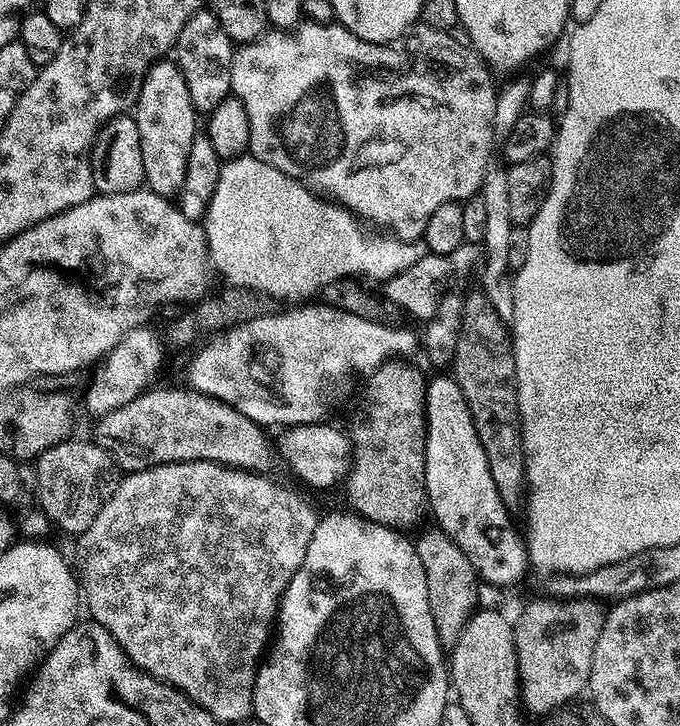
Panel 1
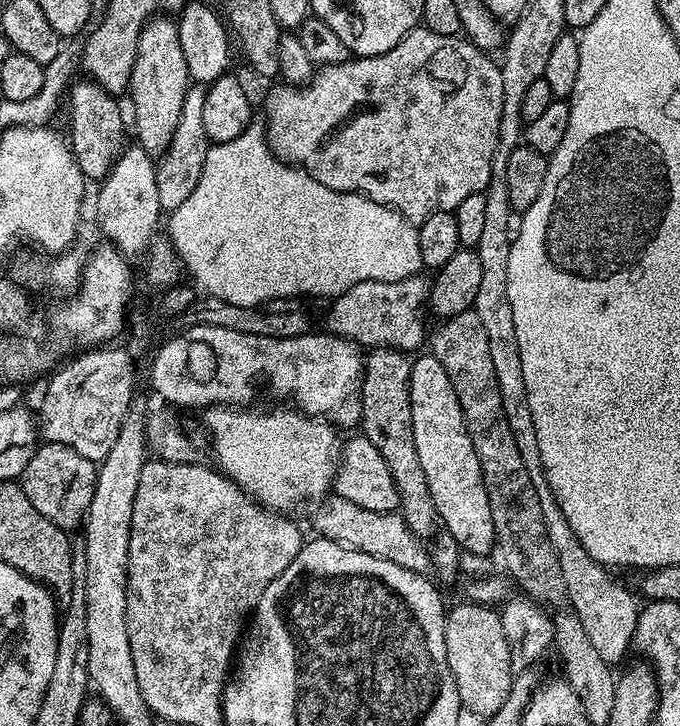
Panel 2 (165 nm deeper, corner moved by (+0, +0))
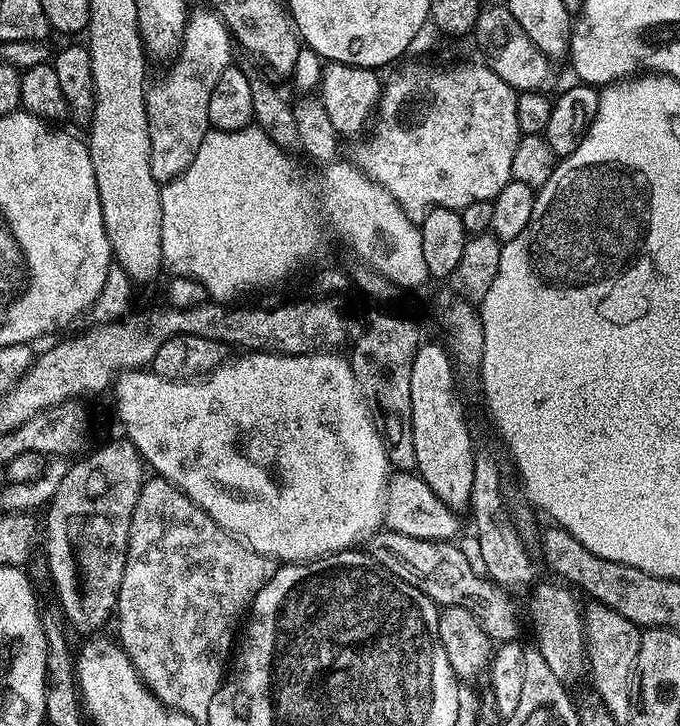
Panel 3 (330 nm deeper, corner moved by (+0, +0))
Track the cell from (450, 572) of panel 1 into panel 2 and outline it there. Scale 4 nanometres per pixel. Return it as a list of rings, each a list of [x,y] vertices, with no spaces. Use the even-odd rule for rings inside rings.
[[[373,347],[364,360],[364,373],[361,378],[361,418],[359,431],[370,442],[374,442],[378,454],[390,466],[390,478],[398,486],[400,499],[399,513],[406,526],[424,543],[432,568],[444,580],[452,580],[460,568],[462,549],[446,530],[434,498],[430,498],[430,486],[426,486],[426,470],[418,458],[418,446],[414,446],[414,426],[410,406],[410,374],[412,360],[409,353],[391,347]]]

